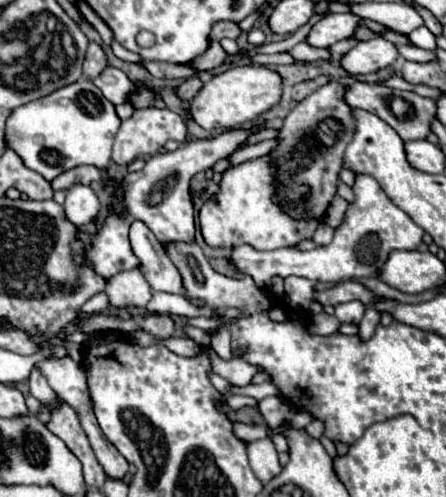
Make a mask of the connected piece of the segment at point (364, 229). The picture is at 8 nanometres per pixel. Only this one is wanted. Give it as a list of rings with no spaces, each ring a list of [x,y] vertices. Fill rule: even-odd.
[[[356,175],[356,183],[352,187],[356,199],[348,207],[348,215],[344,223],[334,231],[334,239],[326,247],[318,247],[314,251],[298,251],[298,249],[274,249],[274,251],[258,251],[248,245],[240,245],[232,249],[230,265],[254,279],[256,287],[264,289],[270,285],[272,277],[306,277],[318,283],[340,283],[350,277],[376,277],[378,269],[384,265],[386,257],[394,249],[414,251],[422,243],[424,229],[418,227],[408,213],[404,213],[392,199],[384,193],[380,183],[372,175]],[[368,249],[368,253],[366,253]],[[368,255],[368,261],[366,261]]]

